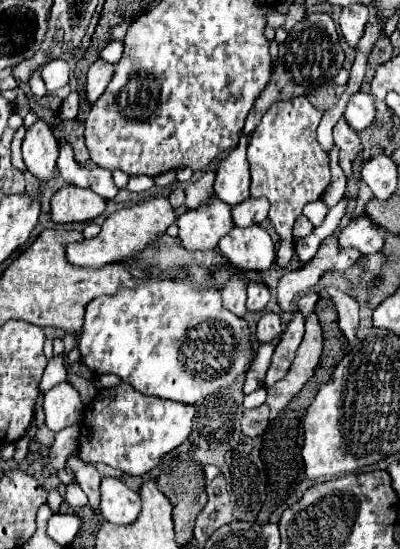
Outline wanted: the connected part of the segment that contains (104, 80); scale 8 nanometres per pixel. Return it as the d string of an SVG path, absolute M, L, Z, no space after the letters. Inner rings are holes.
M98 59L90 67L90 71L86 75L86 101L90 105L94 105L96 99L104 93L106 85L110 83L110 79L112 79L112 65L102 61L102 59Z

